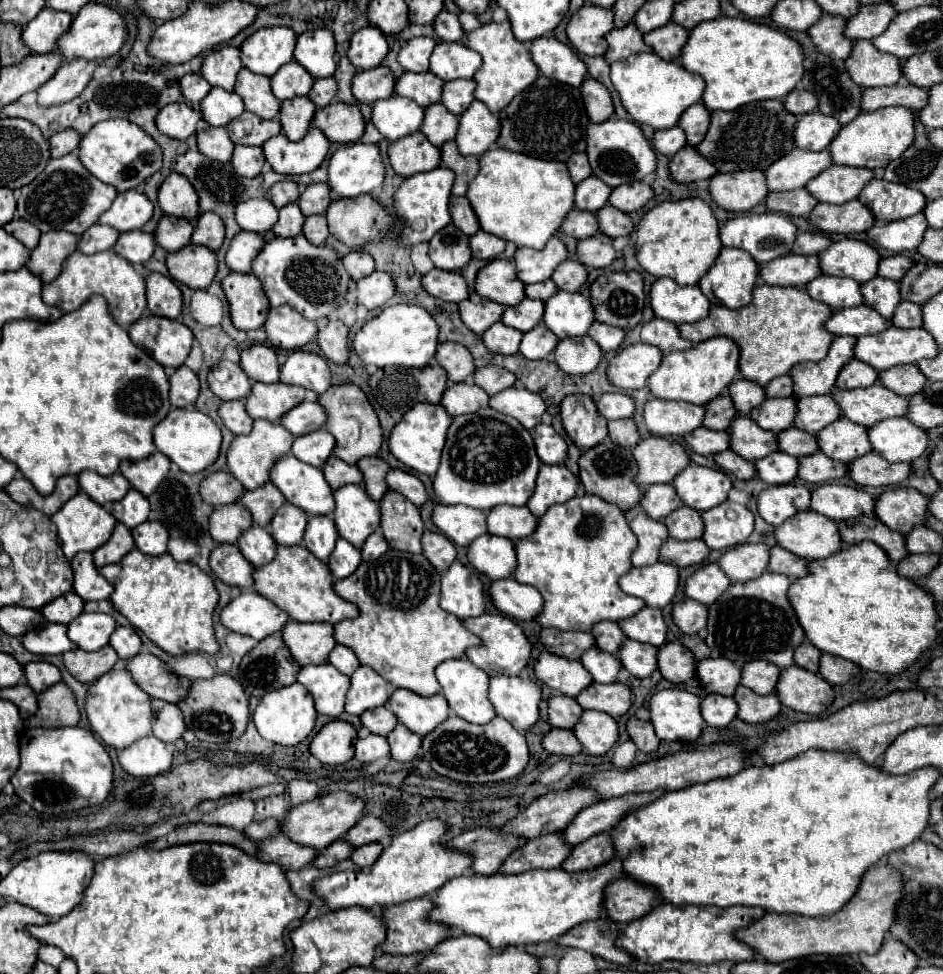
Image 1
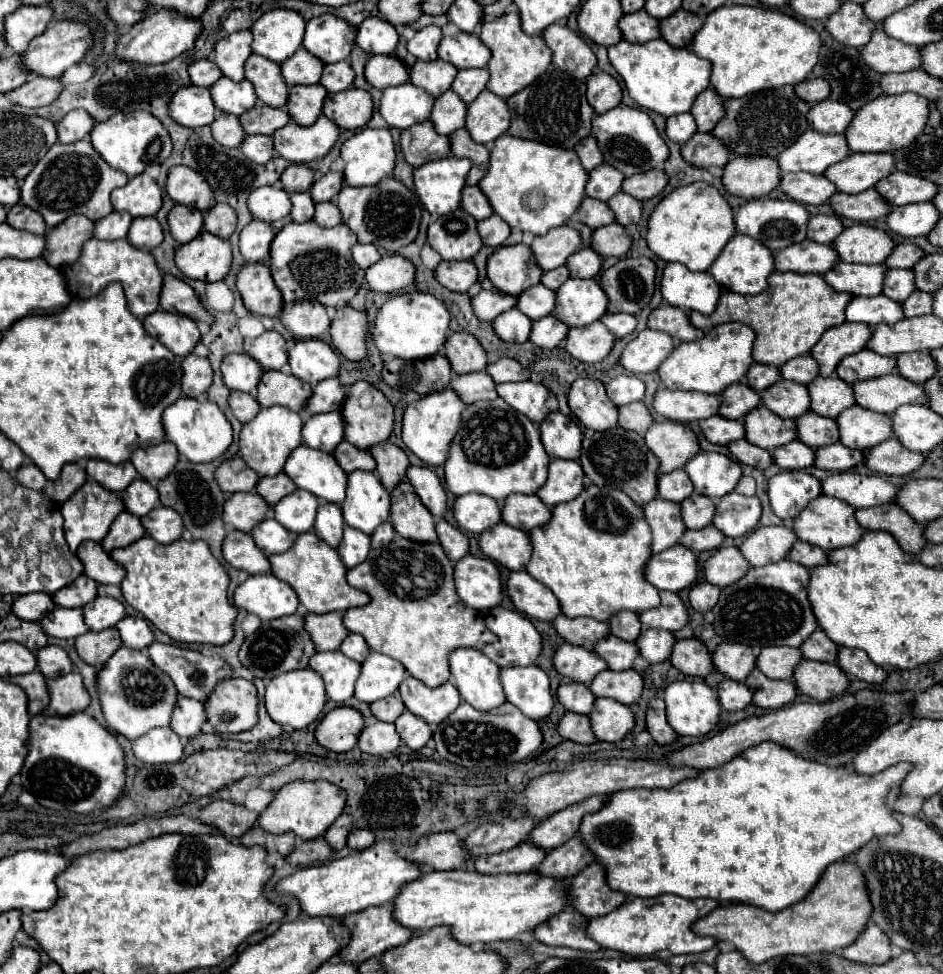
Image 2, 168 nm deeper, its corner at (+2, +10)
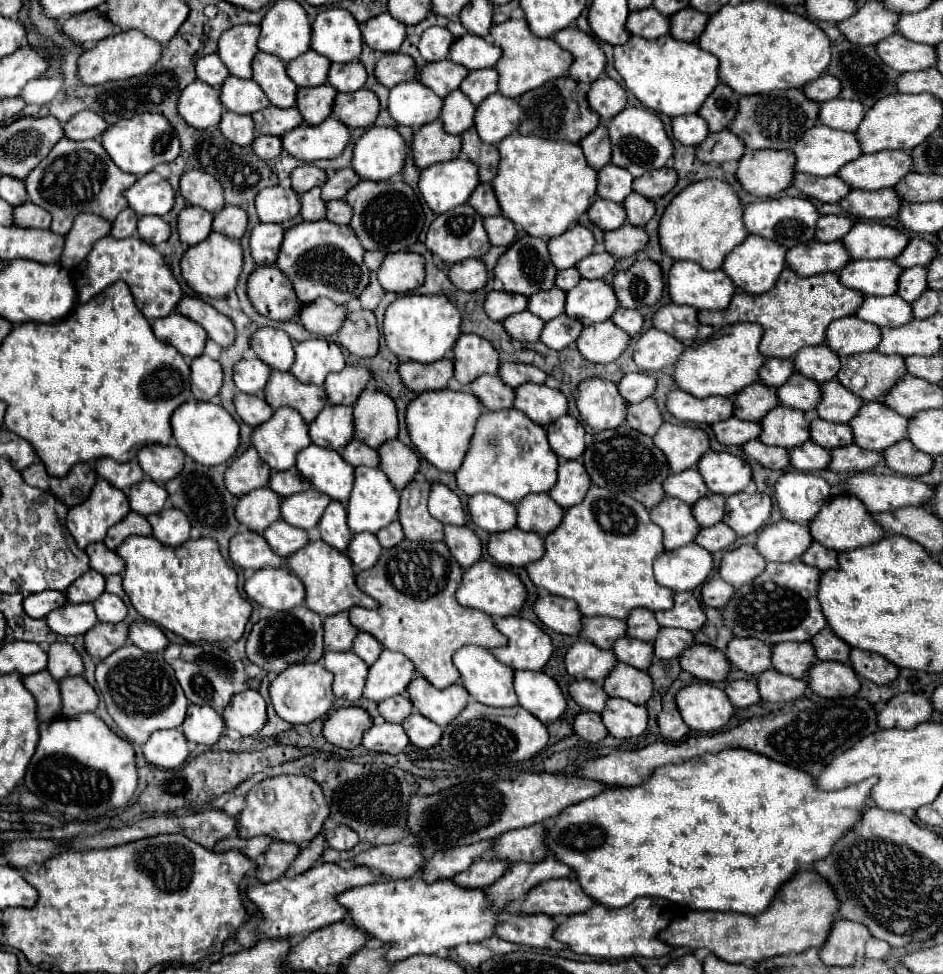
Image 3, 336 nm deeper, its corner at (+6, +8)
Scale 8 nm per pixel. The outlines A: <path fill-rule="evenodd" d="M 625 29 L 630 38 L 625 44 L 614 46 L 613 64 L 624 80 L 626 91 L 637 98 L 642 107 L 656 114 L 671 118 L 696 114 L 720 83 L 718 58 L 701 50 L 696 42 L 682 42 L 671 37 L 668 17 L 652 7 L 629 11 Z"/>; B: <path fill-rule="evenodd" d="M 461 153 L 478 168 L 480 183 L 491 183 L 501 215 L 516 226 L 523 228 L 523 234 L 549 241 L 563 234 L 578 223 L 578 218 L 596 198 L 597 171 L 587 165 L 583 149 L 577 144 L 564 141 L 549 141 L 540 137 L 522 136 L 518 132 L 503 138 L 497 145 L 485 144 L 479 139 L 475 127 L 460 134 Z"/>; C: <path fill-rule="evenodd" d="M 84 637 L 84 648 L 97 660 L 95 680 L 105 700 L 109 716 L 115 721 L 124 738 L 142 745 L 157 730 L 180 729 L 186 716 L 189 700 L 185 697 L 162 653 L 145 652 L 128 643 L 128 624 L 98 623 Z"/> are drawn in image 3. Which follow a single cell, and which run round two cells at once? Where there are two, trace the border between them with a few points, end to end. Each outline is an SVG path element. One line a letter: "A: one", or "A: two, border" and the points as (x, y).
A: two, border (667, 33), (656, 38), (630, 35)
B: two, border (496, 145), (499, 158), (496, 165), (496, 173), (491, 182)
C: two, border (128, 643), (125, 643), (97, 661)

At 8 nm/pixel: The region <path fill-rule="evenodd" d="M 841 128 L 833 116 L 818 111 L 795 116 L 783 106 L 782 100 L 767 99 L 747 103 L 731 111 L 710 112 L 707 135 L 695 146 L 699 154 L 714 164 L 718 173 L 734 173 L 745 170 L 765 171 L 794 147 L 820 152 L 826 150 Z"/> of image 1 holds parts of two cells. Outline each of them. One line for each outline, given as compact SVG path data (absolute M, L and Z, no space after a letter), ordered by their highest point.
M778 99L747 103L731 111L710 112L710 126L707 135L694 148L703 155L703 158L714 164L718 173L734 173L745 170L765 171L772 162L778 161L784 154L788 154L794 149L794 127L797 121L798 117L791 114L783 106L782 100Z
M818 111L798 116L794 127L794 147L814 152L826 150L840 128L833 116Z

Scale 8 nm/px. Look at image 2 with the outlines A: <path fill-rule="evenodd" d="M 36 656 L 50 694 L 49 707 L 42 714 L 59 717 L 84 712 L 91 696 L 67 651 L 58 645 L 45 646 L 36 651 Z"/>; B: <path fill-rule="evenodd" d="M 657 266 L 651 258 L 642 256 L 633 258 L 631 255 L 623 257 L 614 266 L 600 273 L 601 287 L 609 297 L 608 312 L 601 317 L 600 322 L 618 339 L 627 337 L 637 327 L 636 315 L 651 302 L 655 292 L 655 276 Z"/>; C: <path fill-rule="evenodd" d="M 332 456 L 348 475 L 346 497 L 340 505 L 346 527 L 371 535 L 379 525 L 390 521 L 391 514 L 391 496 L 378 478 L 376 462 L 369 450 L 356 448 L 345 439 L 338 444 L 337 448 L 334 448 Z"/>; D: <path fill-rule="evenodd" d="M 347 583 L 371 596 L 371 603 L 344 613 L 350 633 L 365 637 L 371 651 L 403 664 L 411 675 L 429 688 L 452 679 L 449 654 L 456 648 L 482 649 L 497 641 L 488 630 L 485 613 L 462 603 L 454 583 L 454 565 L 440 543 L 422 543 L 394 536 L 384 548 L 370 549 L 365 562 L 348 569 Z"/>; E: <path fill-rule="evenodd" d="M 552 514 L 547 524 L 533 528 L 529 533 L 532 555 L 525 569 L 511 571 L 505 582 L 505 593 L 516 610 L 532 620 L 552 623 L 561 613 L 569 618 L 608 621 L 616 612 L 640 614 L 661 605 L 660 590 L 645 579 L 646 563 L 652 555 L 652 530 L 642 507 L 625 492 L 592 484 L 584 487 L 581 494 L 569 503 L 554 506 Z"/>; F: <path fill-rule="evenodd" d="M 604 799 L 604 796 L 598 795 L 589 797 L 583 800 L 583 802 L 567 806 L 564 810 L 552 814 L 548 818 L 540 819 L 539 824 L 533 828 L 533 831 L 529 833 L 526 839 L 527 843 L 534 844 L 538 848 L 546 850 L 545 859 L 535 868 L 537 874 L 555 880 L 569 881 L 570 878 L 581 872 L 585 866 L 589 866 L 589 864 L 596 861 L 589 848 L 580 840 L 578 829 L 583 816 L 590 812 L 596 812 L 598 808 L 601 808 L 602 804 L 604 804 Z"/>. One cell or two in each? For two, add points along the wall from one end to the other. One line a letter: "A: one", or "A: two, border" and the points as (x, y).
A: two, border (74, 670), (60, 675), (47, 679)
B: two, border (608, 311), (632, 313), (635, 315)
C: two, border (375, 471), (357, 469), (347, 474)
D: one
E: two, border (525, 568), (528, 573), (542, 583), (556, 597), (562, 612)
F: two, border (577, 835), (573, 835), (546, 853)

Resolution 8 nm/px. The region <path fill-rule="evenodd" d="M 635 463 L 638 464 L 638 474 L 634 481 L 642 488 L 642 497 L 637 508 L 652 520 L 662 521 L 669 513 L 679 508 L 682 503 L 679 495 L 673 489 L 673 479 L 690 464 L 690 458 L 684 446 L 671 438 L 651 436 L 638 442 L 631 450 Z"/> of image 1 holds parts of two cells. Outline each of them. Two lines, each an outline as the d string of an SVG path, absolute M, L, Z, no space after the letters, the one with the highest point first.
M666 437L640 439L631 454L638 464L634 481L640 488L672 484L673 479L690 464L684 446Z
M653 484L642 488L642 497L637 508L648 518L662 521L681 505L681 499L672 484Z

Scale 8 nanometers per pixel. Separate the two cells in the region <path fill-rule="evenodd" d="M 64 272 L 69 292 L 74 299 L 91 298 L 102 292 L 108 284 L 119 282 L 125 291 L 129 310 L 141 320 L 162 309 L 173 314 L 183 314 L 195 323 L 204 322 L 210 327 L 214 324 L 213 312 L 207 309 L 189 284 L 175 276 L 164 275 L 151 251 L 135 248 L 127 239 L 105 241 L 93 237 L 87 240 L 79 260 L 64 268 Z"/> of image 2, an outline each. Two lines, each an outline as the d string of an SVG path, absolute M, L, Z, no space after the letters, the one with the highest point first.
M91 238L83 244L81 257L73 265L64 268L69 292L74 299L88 299L102 292L108 284L119 282L125 291L127 305L134 316L143 320L160 310L160 292L164 283L164 272L149 250L135 248L127 239L115 241Z
M164 275L164 283L160 292L160 309L173 314L183 314L197 321L214 324L214 315L208 310L206 305L201 302L195 290L185 281L171 276Z

